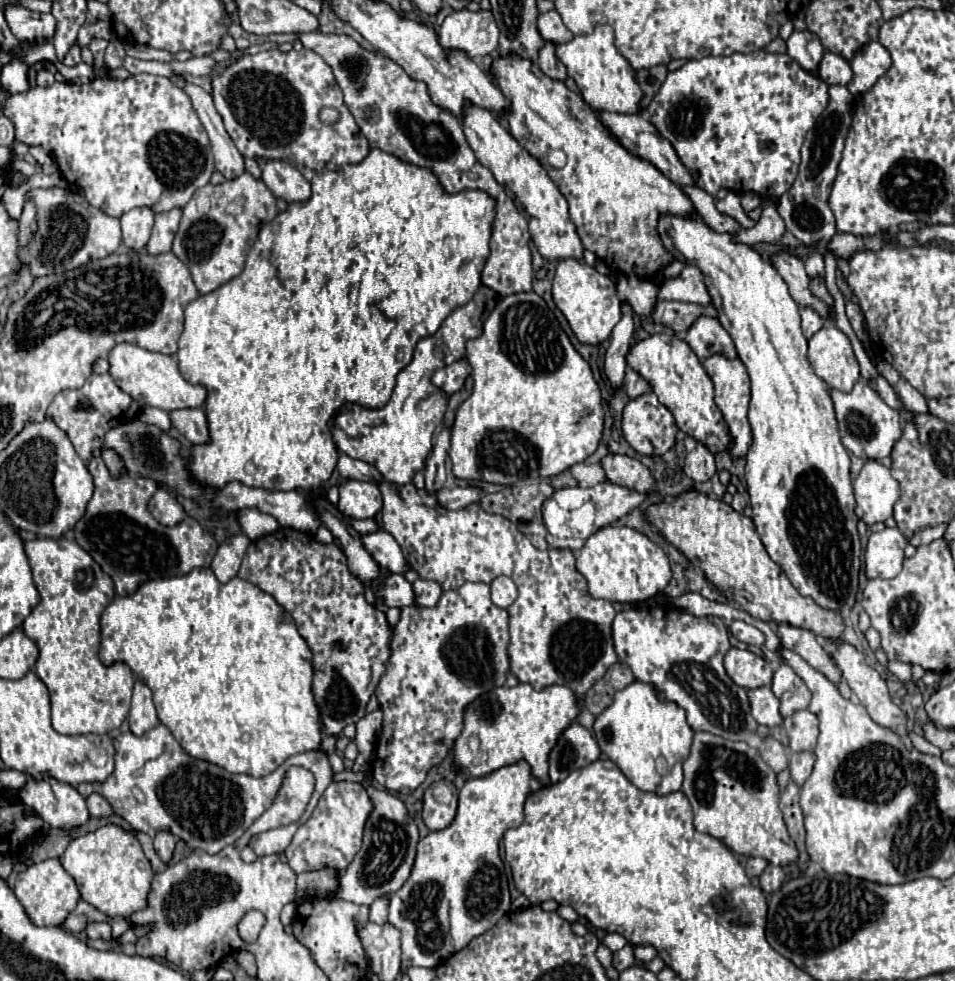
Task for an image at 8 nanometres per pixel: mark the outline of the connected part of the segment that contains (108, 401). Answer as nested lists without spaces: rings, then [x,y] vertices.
[[[92,374],[86,384],[78,390],[64,390],[60,392],[50,408],[48,408],[48,416],[68,434],[68,438],[72,440],[76,454],[88,462],[92,458],[92,452],[98,450],[102,446],[104,434],[114,428],[120,422],[130,422],[136,414],[138,414],[140,406],[134,398],[130,398],[126,392],[122,392],[114,378],[110,374]]]

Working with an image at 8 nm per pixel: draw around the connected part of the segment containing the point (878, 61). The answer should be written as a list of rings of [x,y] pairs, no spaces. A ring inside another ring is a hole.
[[[870,42],[858,50],[858,54],[850,60],[850,66],[854,70],[854,78],[848,84],[848,90],[852,94],[864,94],[868,92],[876,80],[886,74],[890,68],[892,58],[888,50],[880,42]]]

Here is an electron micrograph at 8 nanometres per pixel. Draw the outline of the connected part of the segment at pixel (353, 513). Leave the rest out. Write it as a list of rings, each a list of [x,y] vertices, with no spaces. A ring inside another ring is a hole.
[[[346,480],[340,484],[340,500],[338,510],[344,516],[364,520],[374,518],[382,510],[382,496],[374,482],[358,482]]]

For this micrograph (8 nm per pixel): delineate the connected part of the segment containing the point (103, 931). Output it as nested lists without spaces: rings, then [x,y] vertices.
[[[92,922],[92,924],[88,924],[86,934],[90,938],[102,938],[106,942],[112,940],[112,932],[110,932],[110,924],[108,922]]]

